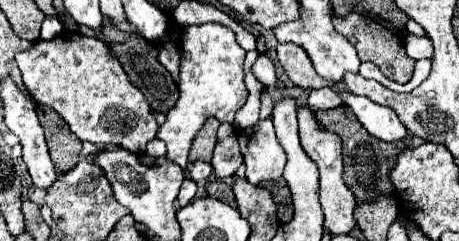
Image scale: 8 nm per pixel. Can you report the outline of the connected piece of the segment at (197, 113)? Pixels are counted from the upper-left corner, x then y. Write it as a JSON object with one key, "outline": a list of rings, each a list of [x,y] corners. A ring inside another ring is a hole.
{"outline":[[[220,23],[190,25],[182,33],[182,55],[180,55],[180,91],[188,91],[188,99],[178,95],[176,105],[166,113],[164,125],[158,129],[158,139],[168,147],[166,157],[178,163],[184,171],[188,165],[188,153],[198,131],[212,115],[234,115],[248,99],[244,83],[244,57],[246,51],[236,43],[234,33]]]}

